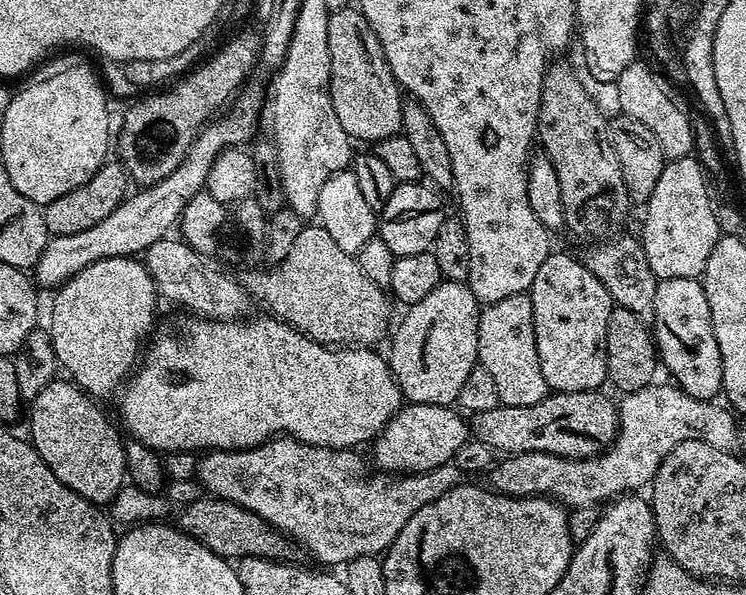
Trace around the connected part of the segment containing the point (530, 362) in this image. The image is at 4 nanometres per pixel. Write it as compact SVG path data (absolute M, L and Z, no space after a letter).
M528 292L510 294L502 302L485 304L478 322L478 363L490 375L498 389L498 398L506 406L534 406L550 394L538 362L538 342L534 338L534 306Z

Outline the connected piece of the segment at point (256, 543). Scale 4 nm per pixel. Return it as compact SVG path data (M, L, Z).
M204 499L208 500L196 500L193 504L186 505L181 512L179 509L178 527L181 532L202 542L202 546L209 548L214 554L223 556L229 562L239 562L246 556L288 562L293 559L292 555L298 552L297 545L293 541L289 540L283 532L272 528L270 522L258 518L258 514L229 500Z

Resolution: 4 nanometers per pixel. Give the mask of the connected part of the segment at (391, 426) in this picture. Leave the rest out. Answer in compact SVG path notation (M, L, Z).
M405 403L396 411L394 418L390 418L388 425L380 431L374 441L376 464L380 467L377 469L384 474L429 472L455 461L456 451L469 439L469 425L455 407Z

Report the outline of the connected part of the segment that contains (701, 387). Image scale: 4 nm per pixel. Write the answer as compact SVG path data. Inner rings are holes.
M670 278L659 281L654 294L654 339L658 360L668 367L676 387L699 400L715 401L724 387L722 378L722 354L718 350L718 338L714 338L714 326L710 318L710 302L706 302L706 290L699 279Z

